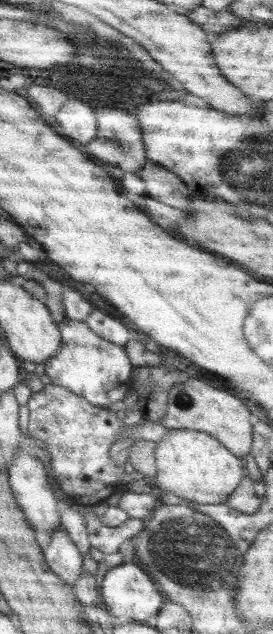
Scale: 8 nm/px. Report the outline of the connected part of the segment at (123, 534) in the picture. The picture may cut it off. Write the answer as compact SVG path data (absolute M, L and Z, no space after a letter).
M94 505L83 506L86 512L86 529L90 546L100 550L103 555L113 554L119 550L119 546L129 538L133 538L143 530L146 522L141 519L129 519L119 526L110 527L104 525L100 518L93 513Z

